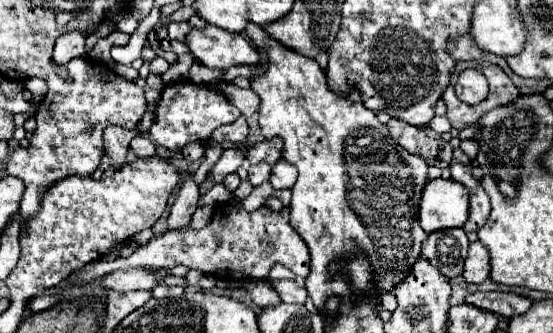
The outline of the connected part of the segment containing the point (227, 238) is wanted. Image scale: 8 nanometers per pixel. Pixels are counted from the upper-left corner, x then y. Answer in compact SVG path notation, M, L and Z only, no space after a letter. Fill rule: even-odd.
M222 203L222 205L216 205L214 207L214 215L212 215L212 221L204 227L204 229L186 229L186 231L166 231L158 237L152 237L146 245L140 245L130 257L118 257L114 261L94 261L94 263L88 263L86 267L74 271L70 275L70 283L78 285L78 283L86 283L86 281L92 281L96 277L102 277L106 273L112 273L116 269L126 269L126 267L174 267L174 265L186 265L190 269L198 269L206 275L212 275L212 277L218 277L218 279L232 279L232 281L246 281L246 279L266 279L270 269L280 263L284 265L286 269L290 269L294 275L300 275L300 277L308 277L310 273L310 251L306 247L306 243L302 241L302 237L298 235L298 231L292 227L290 223L290 209L284 207L282 211L272 211L268 207L260 207L252 213L244 211L244 209L238 209L234 205L228 205L228 203Z

